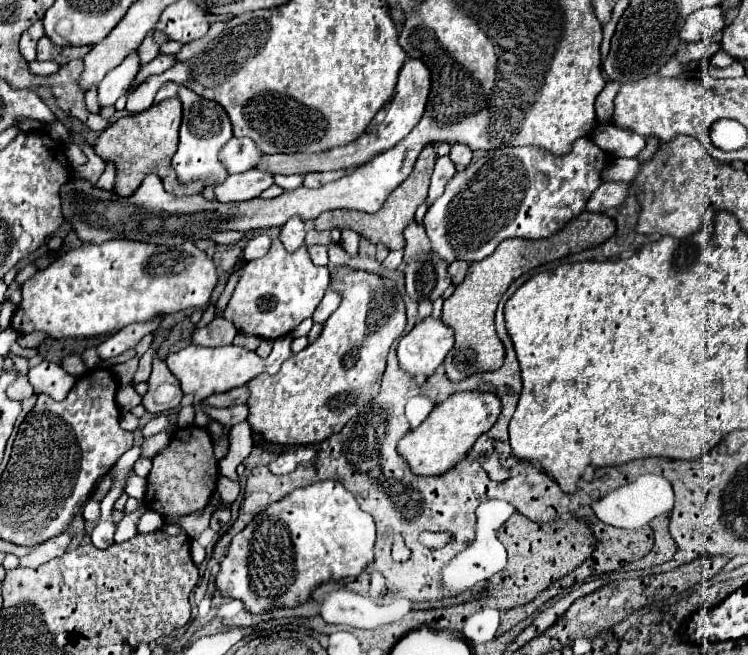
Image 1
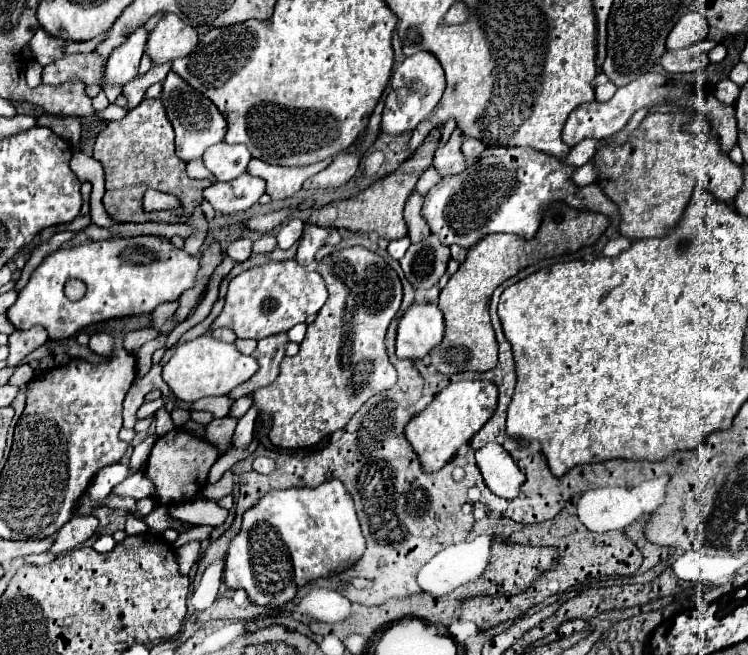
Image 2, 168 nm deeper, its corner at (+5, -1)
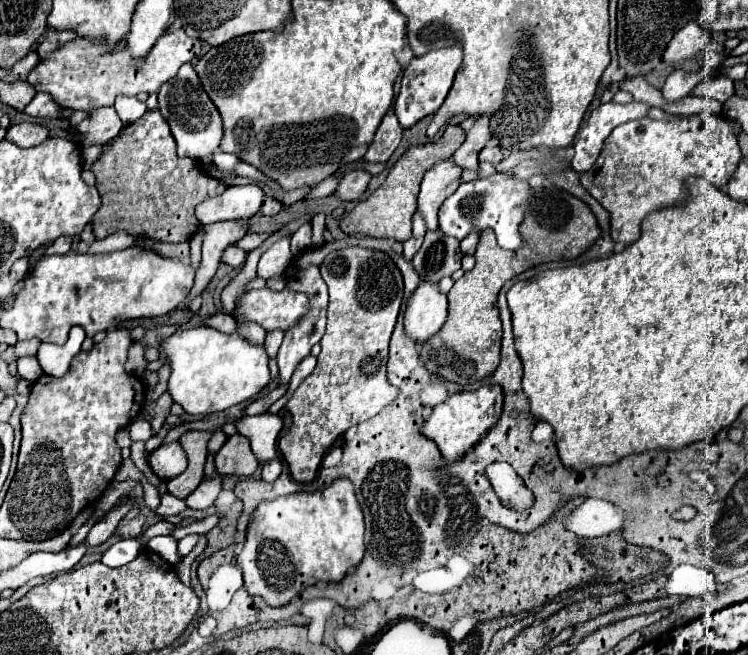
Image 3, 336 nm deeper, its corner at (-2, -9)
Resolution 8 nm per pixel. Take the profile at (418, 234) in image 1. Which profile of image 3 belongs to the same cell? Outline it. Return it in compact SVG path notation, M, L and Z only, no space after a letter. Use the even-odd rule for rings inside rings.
M447 159L447 161L435 163L423 175L421 193L419 193L419 211L423 213L429 231L437 229L439 205L461 185L461 173L463 169L455 165L453 159Z

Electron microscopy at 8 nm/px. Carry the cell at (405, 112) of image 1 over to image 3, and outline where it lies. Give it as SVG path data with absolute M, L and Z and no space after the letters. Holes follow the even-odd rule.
M445 47L445 49L435 49L429 51L425 55L413 57L411 63L407 65L407 69L403 71L403 79L401 79L401 91L399 97L395 101L395 115L399 117L399 123L407 129L411 125L415 125L419 119L433 115L441 103L445 101L451 85L453 85L453 77L459 69L463 59L463 51L461 47Z

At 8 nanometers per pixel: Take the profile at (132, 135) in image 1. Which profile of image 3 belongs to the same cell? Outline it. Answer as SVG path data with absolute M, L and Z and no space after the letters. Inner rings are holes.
M147 111L141 119L127 125L111 143L103 145L91 171L95 173L95 187L101 195L101 209L91 221L95 239L105 239L109 233L123 229L129 235L163 243L189 241L199 231L195 207L225 189L221 181L203 175L201 163L177 157L175 139L159 111Z

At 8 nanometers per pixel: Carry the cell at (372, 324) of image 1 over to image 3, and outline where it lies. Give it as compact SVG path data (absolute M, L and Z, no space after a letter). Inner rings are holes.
M345 247L339 251L331 251L325 261L321 263L321 277L329 287L329 309L327 309L327 329L321 339L321 353L317 357L315 371L303 379L297 387L295 395L289 399L287 409L293 415L293 427L287 435L279 439L279 451L283 453L285 461L289 463L289 471L295 481L309 483L315 479L317 469L333 445L333 441L345 433L349 427L359 425L373 415L377 415L385 405L395 401L397 389L387 385L387 349L389 339L399 315L401 299L403 299L403 277L393 259L385 253L375 249L363 247Z

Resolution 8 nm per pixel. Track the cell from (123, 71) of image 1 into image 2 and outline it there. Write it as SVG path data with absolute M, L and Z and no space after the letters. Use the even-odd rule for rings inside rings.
M140 27L128 35L124 45L112 51L104 69L104 85L124 87L138 75L140 57L146 49L146 39L148 39L148 33L144 27Z

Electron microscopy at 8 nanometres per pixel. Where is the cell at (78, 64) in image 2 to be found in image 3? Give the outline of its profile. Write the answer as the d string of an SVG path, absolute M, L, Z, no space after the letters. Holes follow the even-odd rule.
M183 29L161 35L151 47L151 53L147 53L137 65L131 63L131 53L127 45L121 49L115 47L117 45L111 45L107 41L95 43L93 37L77 35L71 43L59 47L49 57L39 59L27 81L35 87L35 91L49 93L59 107L91 113L99 107L113 107L117 95L135 97L143 91L157 93L165 81L177 75L183 63L195 61L201 53L201 41L189 37Z

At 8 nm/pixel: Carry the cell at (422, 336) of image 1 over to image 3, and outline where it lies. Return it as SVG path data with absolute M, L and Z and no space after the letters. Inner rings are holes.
M421 281L419 287L413 291L413 295L407 301L407 309L405 309L405 329L407 335L413 341L427 341L433 333L437 333L447 317L447 295L439 291L437 283L431 281Z

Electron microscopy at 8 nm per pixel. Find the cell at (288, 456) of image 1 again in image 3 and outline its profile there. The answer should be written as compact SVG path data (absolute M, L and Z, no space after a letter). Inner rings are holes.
M271 459L263 463L263 481L275 481L283 471L283 465L279 459Z

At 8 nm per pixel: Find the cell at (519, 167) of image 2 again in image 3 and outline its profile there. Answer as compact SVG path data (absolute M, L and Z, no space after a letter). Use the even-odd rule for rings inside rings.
M495 173L487 179L475 179L471 183L461 183L461 187L449 195L439 207L439 229L451 237L463 239L471 229L493 229L497 243L503 249L519 249L523 245L519 237L519 223L523 221L523 207L531 187L527 181L515 181L503 173Z

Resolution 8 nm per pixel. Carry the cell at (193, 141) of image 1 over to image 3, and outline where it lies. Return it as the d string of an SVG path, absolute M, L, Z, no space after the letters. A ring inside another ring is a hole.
M191 63L183 65L171 81L163 83L163 87L157 93L159 97L159 111L167 119L171 127L171 135L177 143L177 155L179 157L191 157L191 159L203 159L209 153L219 151L219 141L221 141L221 115L209 95L203 91L201 81L197 77L197 71Z

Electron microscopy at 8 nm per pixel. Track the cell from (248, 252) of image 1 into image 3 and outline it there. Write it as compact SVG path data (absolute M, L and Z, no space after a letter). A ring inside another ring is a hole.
M229 245L229 247L223 251L221 261L223 261L225 265L229 265L229 267L239 267L241 263L245 263L245 257L247 257L247 253L245 253L243 249L239 249L237 245Z

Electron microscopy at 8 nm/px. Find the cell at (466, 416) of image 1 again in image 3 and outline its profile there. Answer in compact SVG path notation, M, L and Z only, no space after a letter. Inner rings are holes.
M483 385L475 391L459 391L449 395L433 409L433 415L425 421L421 433L437 443L447 461L457 461L471 449L501 417L503 389L501 385Z

